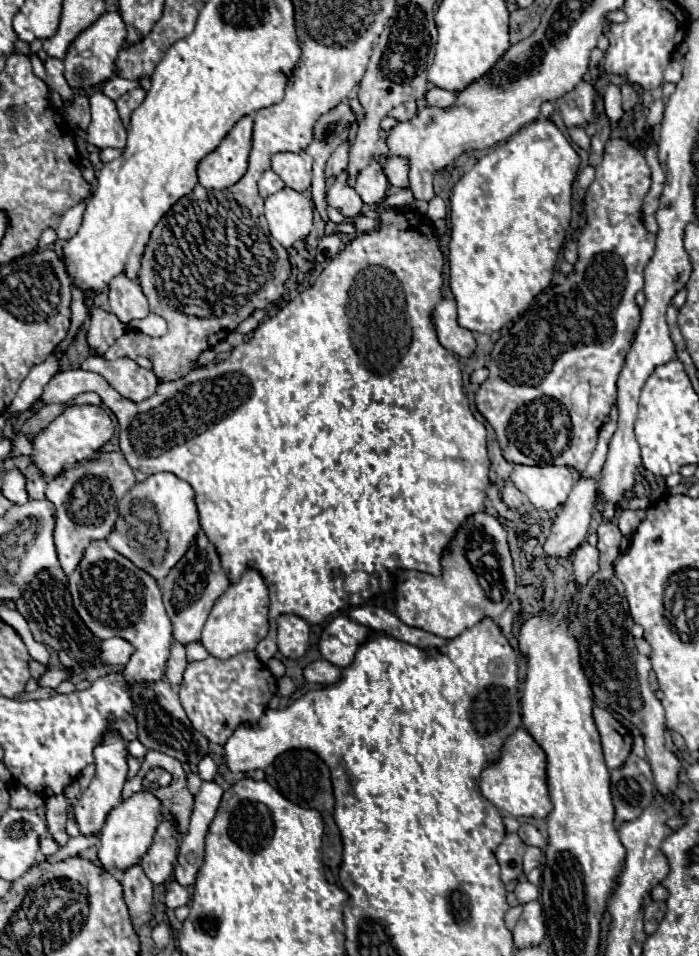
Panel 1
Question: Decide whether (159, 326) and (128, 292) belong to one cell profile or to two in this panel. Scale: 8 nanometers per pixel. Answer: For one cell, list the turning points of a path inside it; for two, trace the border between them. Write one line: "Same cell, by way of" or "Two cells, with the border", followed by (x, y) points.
Two cells, with the border (129, 329), (129, 326), (131, 325), (131, 322), (133, 320), (142, 320), (146, 317), (149, 317), (149, 314), (151, 314)

